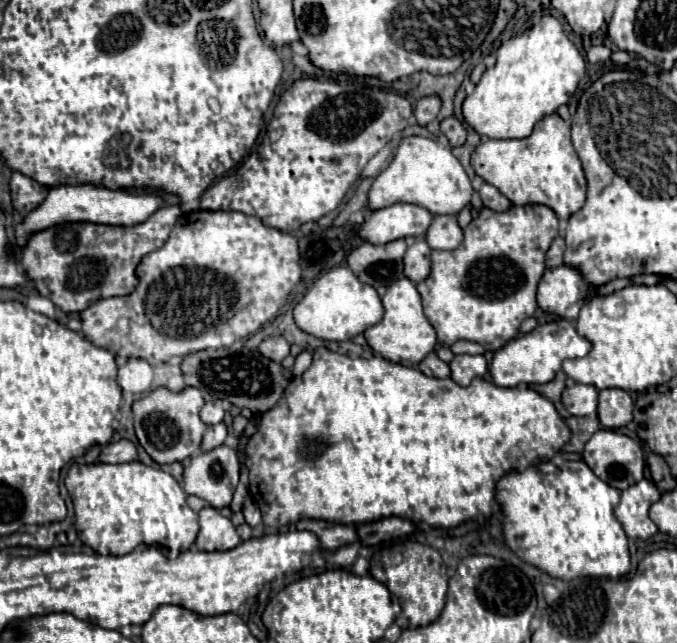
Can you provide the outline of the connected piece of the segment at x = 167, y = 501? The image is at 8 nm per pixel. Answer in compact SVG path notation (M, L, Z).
M142 462L72 464L64 480L76 512L78 538L98 554L124 556L140 544L156 546L166 558L188 550L198 534L198 514L186 504L186 492L164 470Z

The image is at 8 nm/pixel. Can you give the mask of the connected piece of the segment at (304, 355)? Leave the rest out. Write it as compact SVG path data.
M304 350L295 358L295 363L292 368L293 376L301 376L311 365L312 363L312 353L308 350Z

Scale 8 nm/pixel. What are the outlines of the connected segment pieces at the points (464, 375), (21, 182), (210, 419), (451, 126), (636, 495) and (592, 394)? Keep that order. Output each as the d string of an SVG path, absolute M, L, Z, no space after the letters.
M460 354L454 356L450 362L450 378L460 384L460 386L468 386L472 378L476 376L484 376L488 366L484 356L470 356L470 354Z
M20 172L12 174L9 185L12 204L18 212L24 212L25 208L38 206L48 194L48 188L44 188L42 184L38 184L36 180L32 180L30 176L24 176Z
M206 402L204 408L200 410L200 418L206 422L206 424L218 424L222 422L224 418L224 408L218 404L218 402Z
M454 116L446 118L446 120L440 124L440 132L448 138L448 142L450 142L452 148L462 146L464 140L466 140L466 130L464 130L464 126L462 126Z
M640 480L640 484L634 484L622 492L620 504L616 508L616 518L620 524L624 524L628 538L648 540L658 532L658 526L650 520L648 510L654 502L660 500L660 496L660 490L648 480Z
M586 384L568 386L562 392L562 404L572 416L590 416L598 406L598 390Z

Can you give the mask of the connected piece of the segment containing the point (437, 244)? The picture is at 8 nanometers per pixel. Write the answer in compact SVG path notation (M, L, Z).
M442 214L436 216L432 226L426 232L426 242L430 248L440 248L440 250L454 250L462 244L464 238L464 230L458 224L456 216L450 214Z

